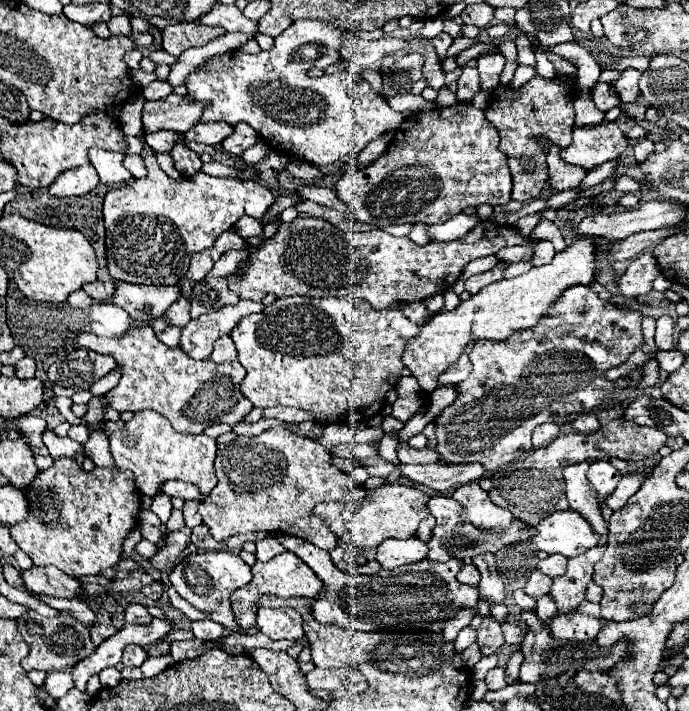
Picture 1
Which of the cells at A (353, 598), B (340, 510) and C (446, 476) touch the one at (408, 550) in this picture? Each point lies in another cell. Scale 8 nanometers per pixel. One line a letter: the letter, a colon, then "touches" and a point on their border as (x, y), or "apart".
A: touches (403, 565)
B: touches (396, 538)
C: apart

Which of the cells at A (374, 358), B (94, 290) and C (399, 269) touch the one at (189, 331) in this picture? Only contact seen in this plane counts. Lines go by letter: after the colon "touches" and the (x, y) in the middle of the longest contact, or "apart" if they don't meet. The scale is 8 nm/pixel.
A: touches (245, 317)
B: apart
C: touches (250, 299)

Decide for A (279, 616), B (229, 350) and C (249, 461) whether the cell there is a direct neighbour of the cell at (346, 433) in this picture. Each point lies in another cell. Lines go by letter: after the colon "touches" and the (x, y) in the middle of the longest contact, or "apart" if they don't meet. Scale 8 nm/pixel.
A: apart
B: apart
C: touches (324, 447)

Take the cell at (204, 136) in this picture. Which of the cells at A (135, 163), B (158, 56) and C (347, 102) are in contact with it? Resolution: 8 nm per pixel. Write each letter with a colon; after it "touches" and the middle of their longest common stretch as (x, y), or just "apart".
A: apart
B: apart
C: touches (218, 120)

